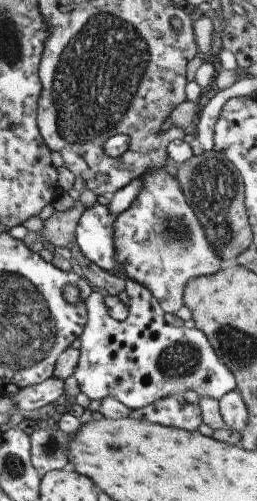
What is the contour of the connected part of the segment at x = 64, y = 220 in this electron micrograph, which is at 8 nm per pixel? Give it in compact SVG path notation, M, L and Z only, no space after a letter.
M74 202L71 208L64 211L54 211L42 224L42 230L28 232L21 239L28 250L38 252L42 248L42 242L50 242L56 247L70 248L75 244L74 229L78 219L84 210L80 202Z

